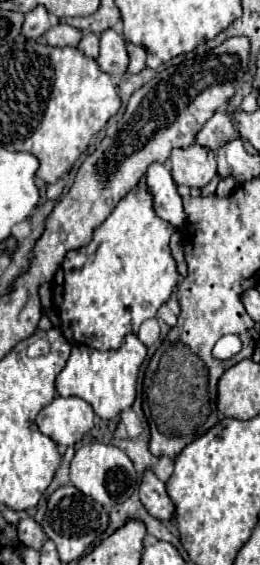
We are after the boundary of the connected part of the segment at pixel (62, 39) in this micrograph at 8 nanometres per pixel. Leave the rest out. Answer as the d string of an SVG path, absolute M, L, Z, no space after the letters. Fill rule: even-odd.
M57 24L45 34L45 40L49 46L57 46L57 48L77 46L81 40L81 32L69 24Z

